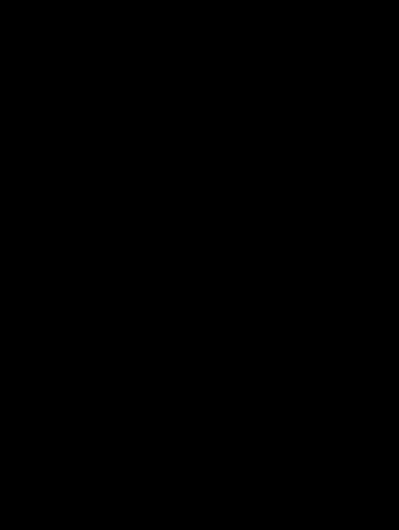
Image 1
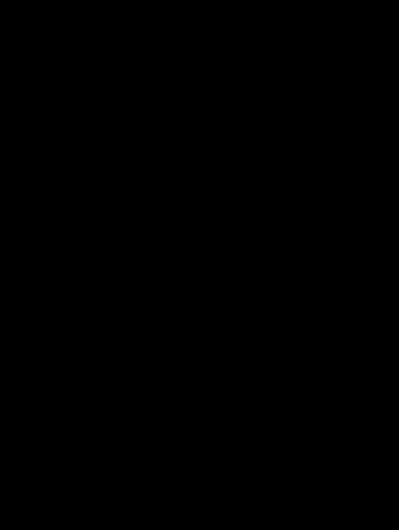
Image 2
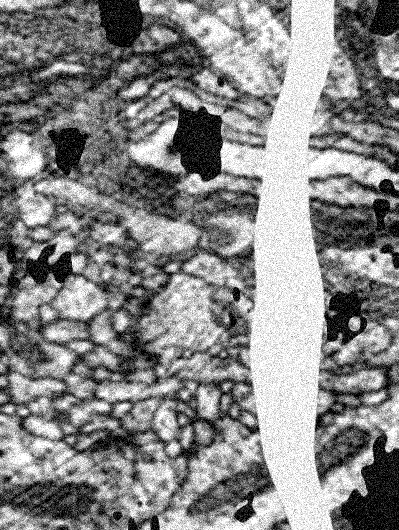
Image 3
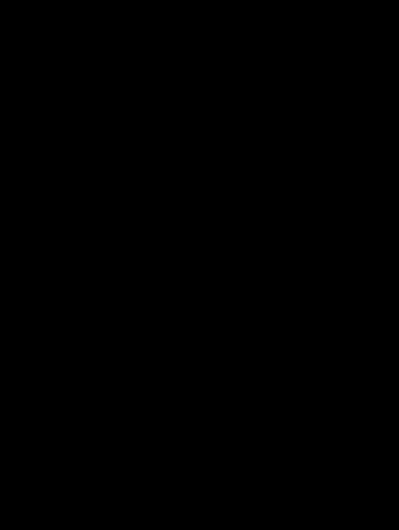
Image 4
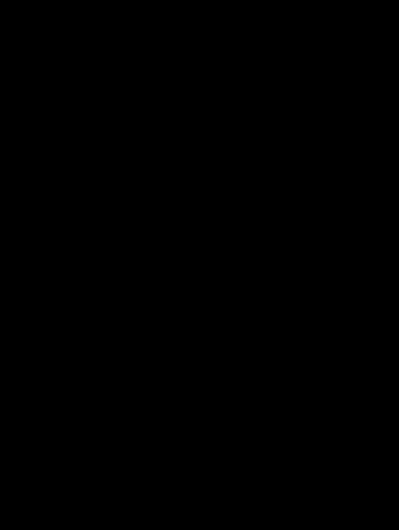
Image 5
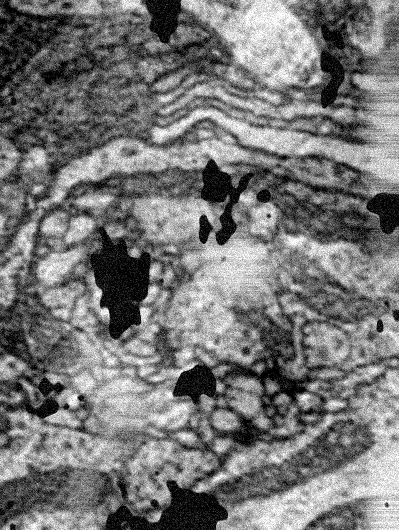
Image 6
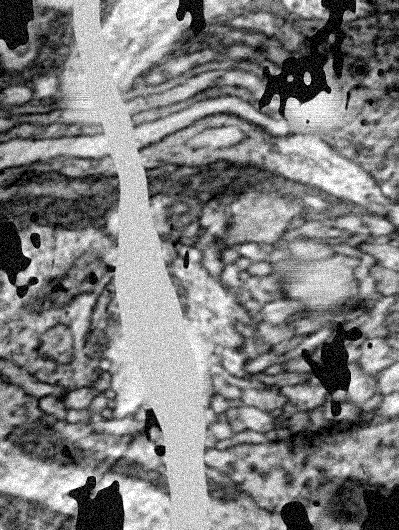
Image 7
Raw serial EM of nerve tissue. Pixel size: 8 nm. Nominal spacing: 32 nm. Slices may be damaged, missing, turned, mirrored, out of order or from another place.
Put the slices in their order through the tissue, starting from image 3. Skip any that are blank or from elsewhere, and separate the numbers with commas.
3, 6, 7

